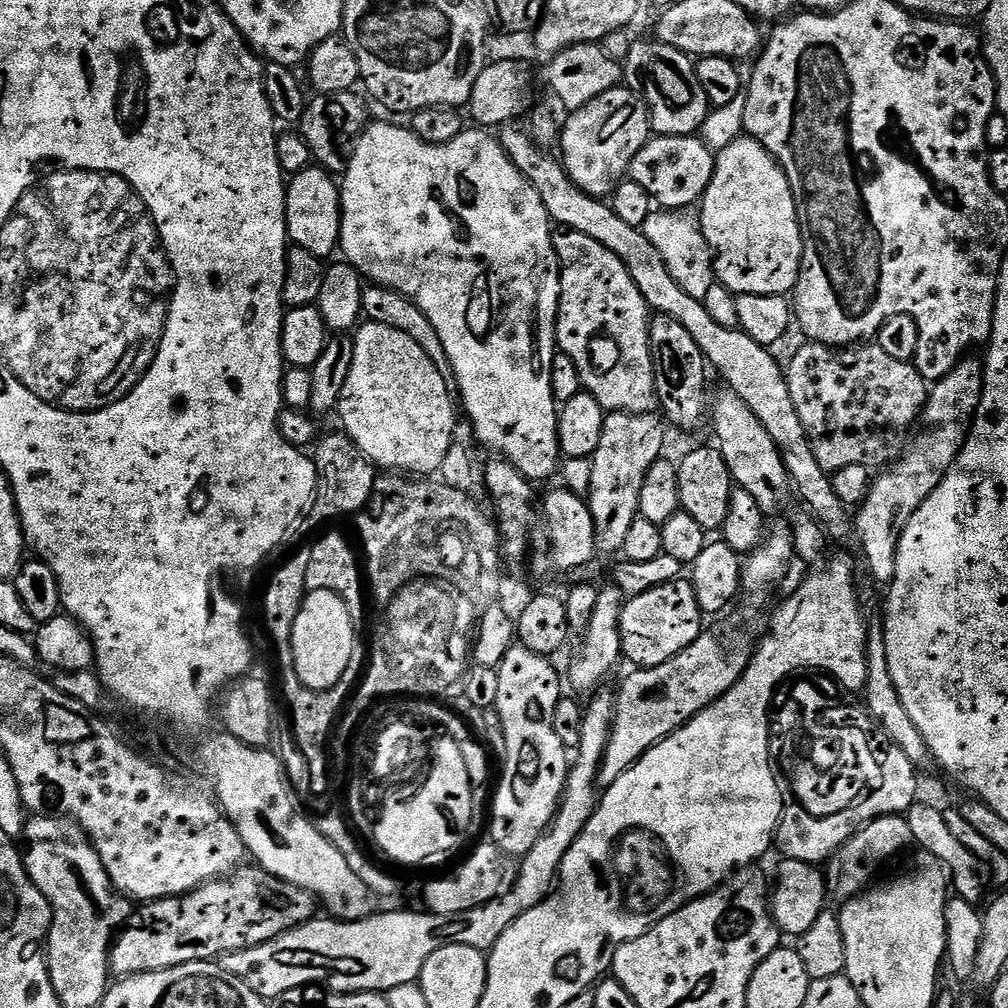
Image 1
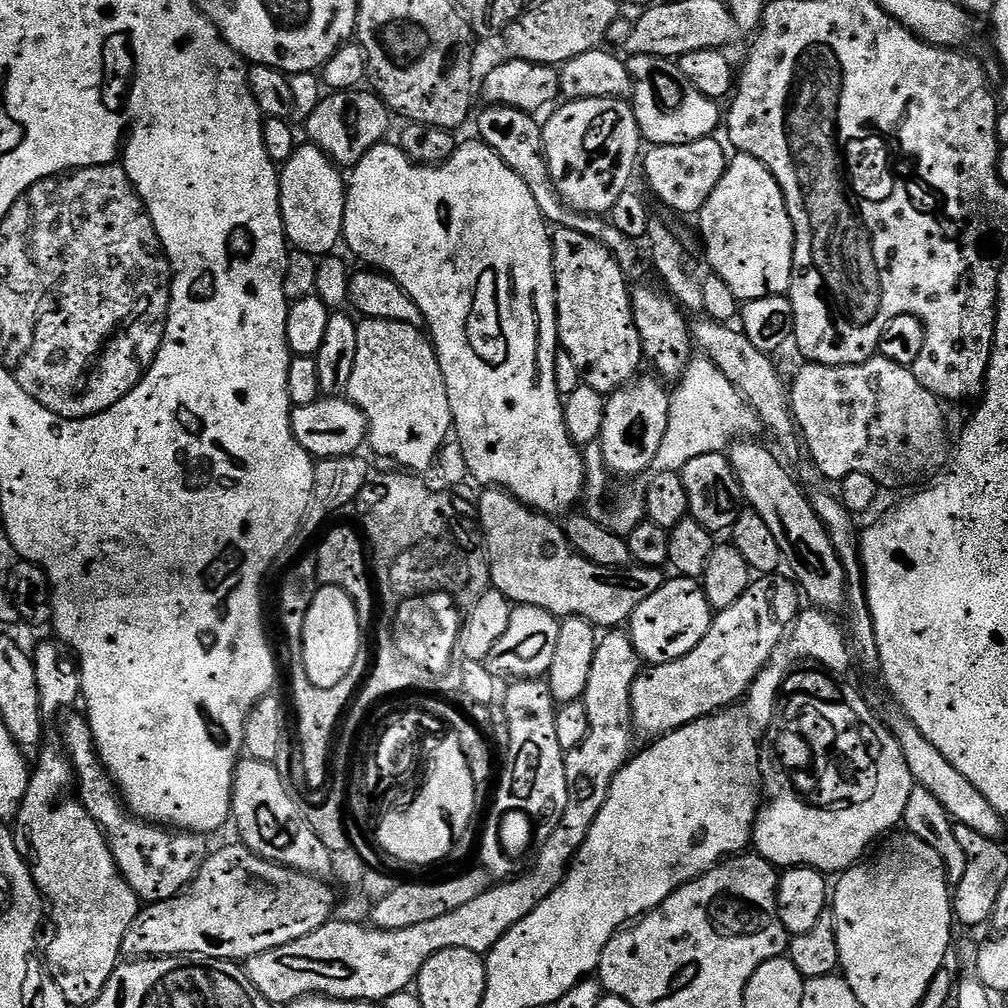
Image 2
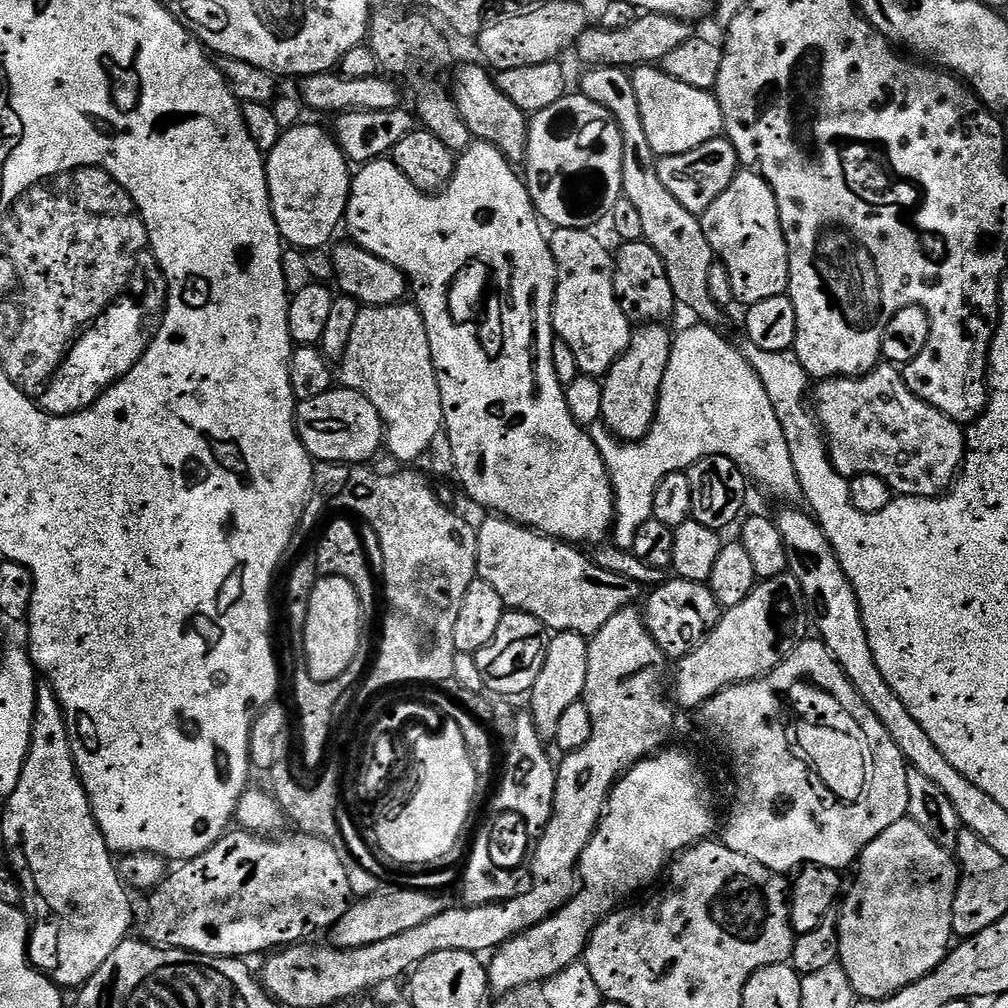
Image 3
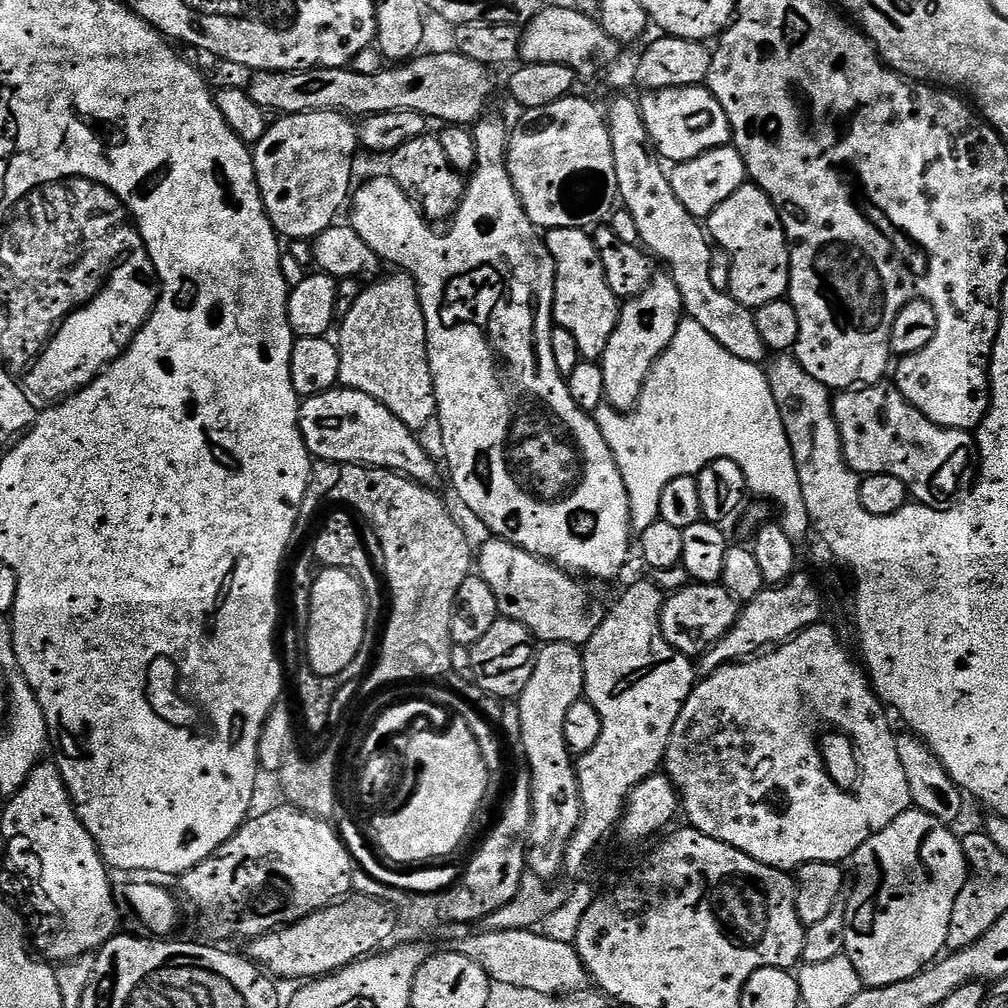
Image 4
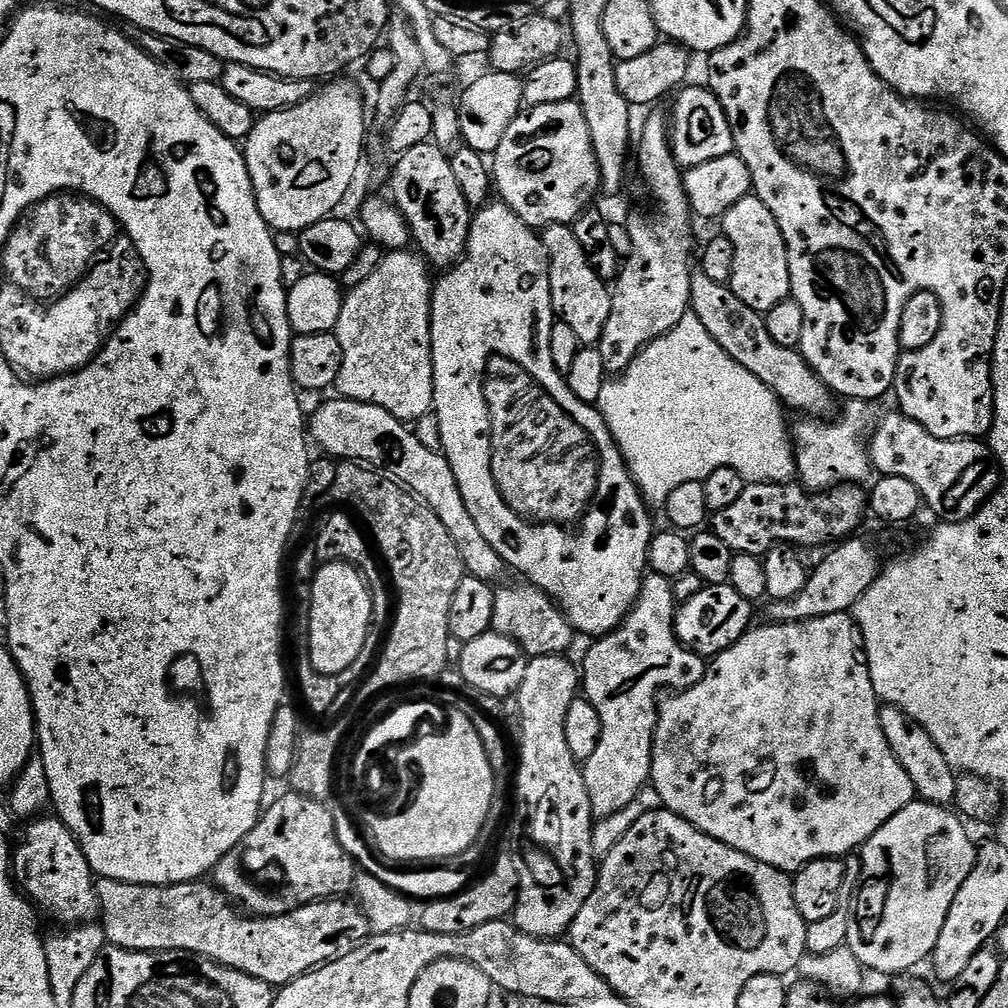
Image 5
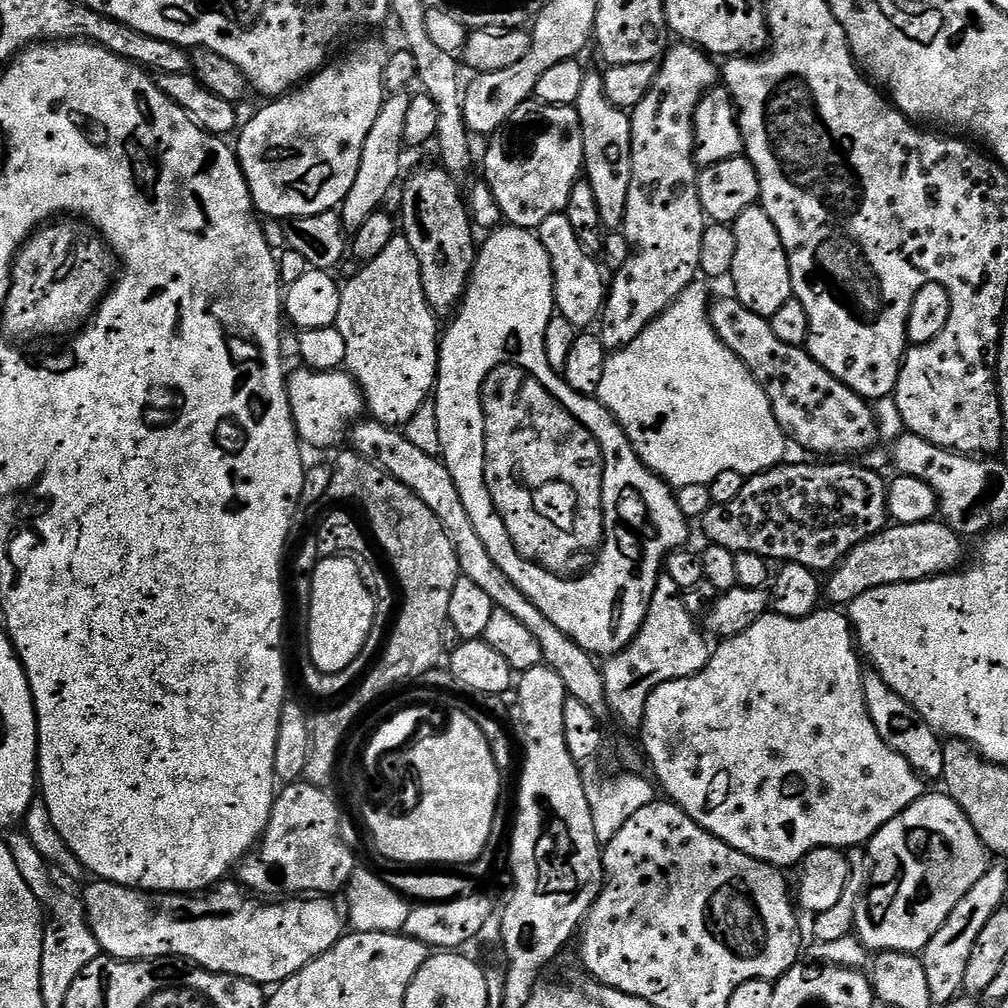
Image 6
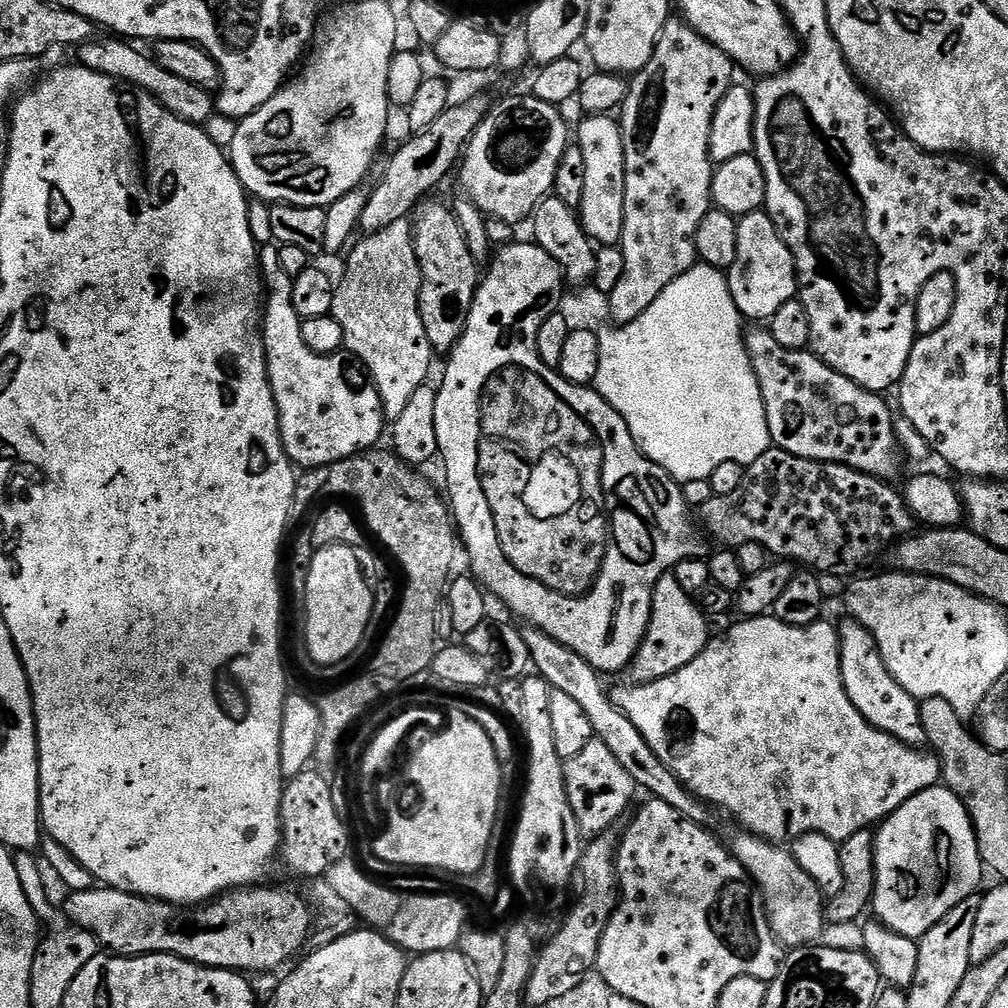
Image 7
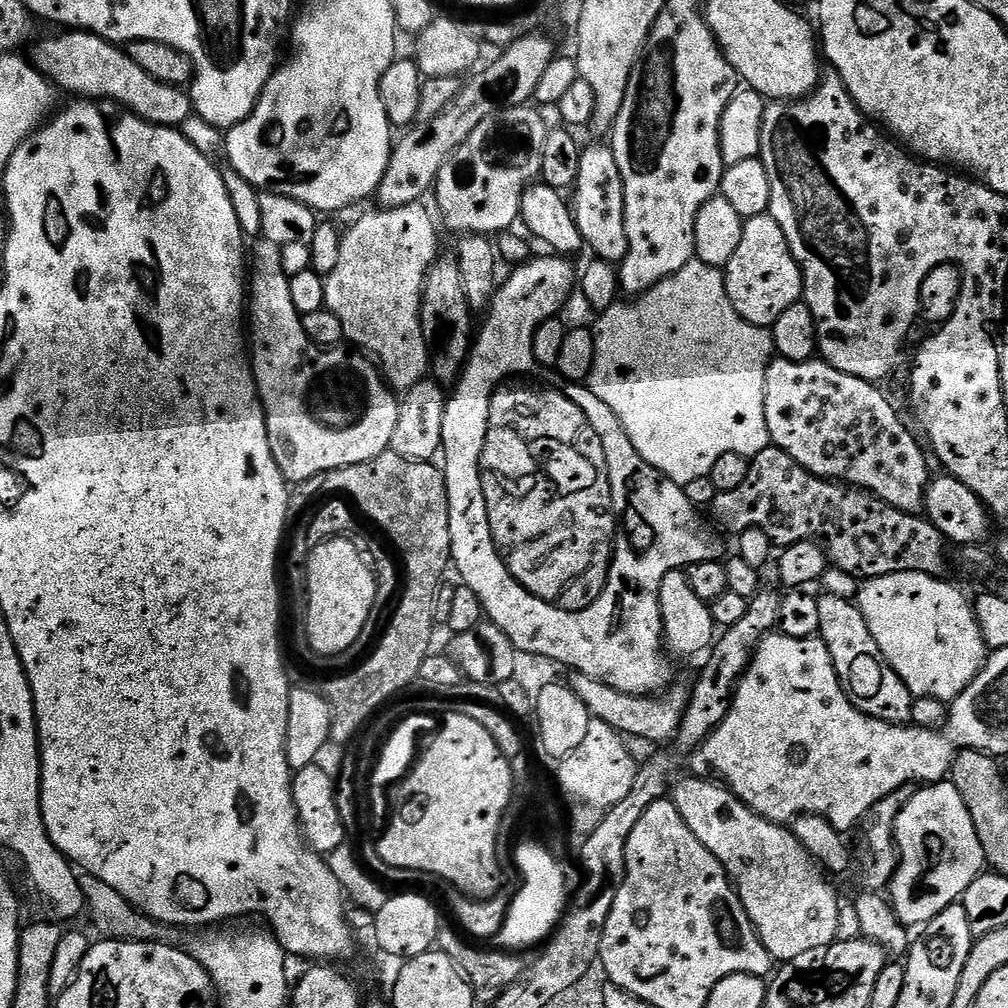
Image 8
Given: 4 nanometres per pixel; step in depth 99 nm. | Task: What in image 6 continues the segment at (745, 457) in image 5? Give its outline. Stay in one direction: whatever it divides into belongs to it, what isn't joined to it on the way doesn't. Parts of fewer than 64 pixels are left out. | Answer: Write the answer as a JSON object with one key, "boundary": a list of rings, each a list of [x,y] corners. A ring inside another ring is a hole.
{"boundary":[[[694,282],[690,286],[686,286],[686,290],[682,290],[679,298],[658,319],[650,322],[650,326],[646,326],[646,330],[642,330],[642,334],[638,334],[638,338],[634,338],[634,342],[630,342],[624,348],[615,349],[609,355],[606,370],[602,370],[602,386],[598,393],[600,403],[620,423],[620,429],[628,435],[628,441],[632,443],[633,450],[640,455],[640,461],[651,472],[655,472],[656,475],[662,477],[673,489],[681,488],[682,486],[694,486],[695,484],[708,485],[711,480],[718,478],[718,474],[722,474],[725,470],[734,470],[745,478],[757,476],[758,473],[770,470],[781,463],[785,459],[784,451],[790,448],[788,437],[785,436],[778,426],[778,422],[772,416],[772,407],[768,401],[768,395],[764,392],[764,385],[759,384],[752,377],[750,370],[737,358],[734,350],[727,348],[718,338],[718,334],[712,325],[708,288],[700,283]]]}

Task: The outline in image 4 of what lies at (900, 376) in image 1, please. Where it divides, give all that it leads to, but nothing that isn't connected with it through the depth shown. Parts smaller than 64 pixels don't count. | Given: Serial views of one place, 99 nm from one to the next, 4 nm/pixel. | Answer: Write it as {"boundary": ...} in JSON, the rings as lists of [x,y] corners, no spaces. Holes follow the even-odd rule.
{"boundary":[[[881,382],[855,390],[841,391],[832,401],[832,417],[836,419],[844,460],[863,478],[874,474],[890,474],[908,487],[915,503],[928,508],[952,508],[962,498],[963,490],[971,489],[978,475],[978,453],[973,440],[963,428],[939,428],[901,394],[895,383]]]}

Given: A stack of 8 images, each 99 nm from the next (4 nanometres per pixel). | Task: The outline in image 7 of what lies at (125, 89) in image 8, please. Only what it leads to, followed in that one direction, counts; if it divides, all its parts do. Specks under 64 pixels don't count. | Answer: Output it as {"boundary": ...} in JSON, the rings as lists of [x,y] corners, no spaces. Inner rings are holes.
{"boundary":[[[97,38],[90,44],[83,45],[79,49],[79,63],[90,71],[100,75],[106,75],[115,80],[119,80],[125,86],[131,86],[139,91],[151,94],[155,103],[161,104],[170,114],[174,114],[178,119],[190,122],[193,126],[207,125],[207,120],[214,116],[214,96],[211,91],[202,86],[194,86],[194,82],[182,82],[182,78],[174,78],[151,55],[139,52],[139,47],[125,42],[120,38],[108,38],[112,40],[102,41]]]}

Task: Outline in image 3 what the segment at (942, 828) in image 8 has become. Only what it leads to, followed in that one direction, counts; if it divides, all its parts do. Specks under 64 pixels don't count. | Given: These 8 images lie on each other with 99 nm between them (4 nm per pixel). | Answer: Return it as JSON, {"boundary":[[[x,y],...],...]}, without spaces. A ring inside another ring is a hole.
{"boundary":[[[907,818],[894,822],[894,826],[878,834],[878,838],[874,838],[874,842],[866,846],[856,870],[856,881],[843,897],[840,916],[838,912],[838,963],[850,978],[853,993],[857,997],[884,1000],[898,990],[910,986],[918,978],[930,974],[948,955],[954,940],[954,898],[962,873],[955,855],[949,849],[938,846],[938,842],[934,842],[934,838],[930,838],[930,834],[926,834],[926,830],[918,826],[918,822]]]}

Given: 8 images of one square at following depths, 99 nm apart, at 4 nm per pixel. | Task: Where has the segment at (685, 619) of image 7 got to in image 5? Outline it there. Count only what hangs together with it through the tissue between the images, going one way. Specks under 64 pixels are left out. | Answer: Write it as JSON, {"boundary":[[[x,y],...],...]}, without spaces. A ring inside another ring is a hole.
{"boundary":[[[657,572],[645,575],[640,581],[638,598],[624,621],[613,632],[599,637],[593,643],[596,645],[584,656],[582,692],[594,706],[594,710],[598,710],[598,718],[602,718],[602,738],[598,738],[598,747],[594,749],[591,758],[582,764],[586,794],[590,794],[590,810],[597,821],[625,810],[626,806],[629,806],[634,798],[638,798],[638,794],[650,784],[658,697],[665,690],[693,688],[698,682],[702,682],[704,677],[705,657],[685,648],[684,643],[676,637],[677,607],[672,593],[672,581]]]}

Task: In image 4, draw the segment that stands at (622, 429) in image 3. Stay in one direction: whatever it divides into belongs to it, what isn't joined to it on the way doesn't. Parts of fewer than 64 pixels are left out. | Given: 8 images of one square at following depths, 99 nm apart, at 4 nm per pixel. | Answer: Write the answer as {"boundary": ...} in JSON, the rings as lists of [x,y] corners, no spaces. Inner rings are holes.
{"boundary":[[[667,274],[653,275],[652,284],[640,296],[623,301],[618,326],[606,342],[606,350],[600,355],[604,399],[610,407],[619,412],[630,412],[640,401],[642,386],[652,373],[654,362],[670,346],[681,320],[685,319],[682,294]]]}

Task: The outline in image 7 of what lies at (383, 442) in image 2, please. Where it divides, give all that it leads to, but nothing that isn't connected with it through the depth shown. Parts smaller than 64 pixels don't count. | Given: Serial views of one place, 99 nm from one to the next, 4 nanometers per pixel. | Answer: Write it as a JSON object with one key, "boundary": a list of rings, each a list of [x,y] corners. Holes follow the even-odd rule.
{"boundary":[[[408,220],[394,222],[394,226],[365,235],[363,239],[356,249],[353,247],[347,253],[348,269],[344,272],[344,281],[335,285],[330,315],[338,322],[338,326],[342,326],[344,348],[371,376],[384,403],[385,417],[394,421],[410,402],[414,390],[418,390],[429,379],[428,371],[434,359],[430,338],[426,338],[420,317],[420,267],[412,241],[412,224]]]}

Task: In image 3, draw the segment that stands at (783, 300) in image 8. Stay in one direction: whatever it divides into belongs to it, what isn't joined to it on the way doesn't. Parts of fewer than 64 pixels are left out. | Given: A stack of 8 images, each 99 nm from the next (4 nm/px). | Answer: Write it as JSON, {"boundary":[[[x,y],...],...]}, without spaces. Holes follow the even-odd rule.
{"boundary":[[[741,170],[734,182],[700,216],[700,225],[710,242],[715,259],[726,266],[732,295],[744,306],[762,298],[782,296],[788,290],[788,243],[782,234],[778,202],[772,187],[755,170]]]}

